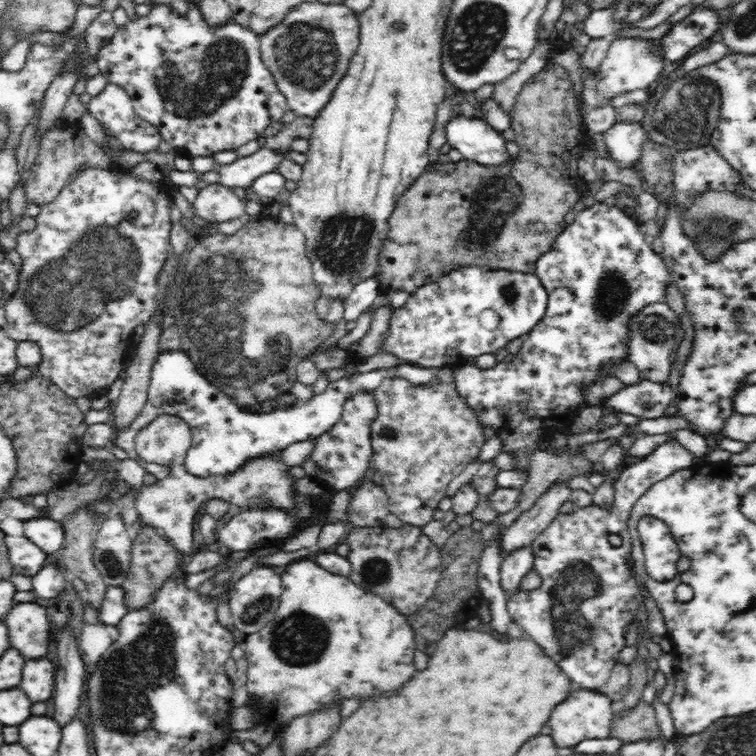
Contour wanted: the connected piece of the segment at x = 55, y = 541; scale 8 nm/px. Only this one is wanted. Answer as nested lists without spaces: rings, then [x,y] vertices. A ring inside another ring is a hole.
[[[48,517],[24,521],[23,535],[49,555],[64,547],[65,533],[63,524]]]

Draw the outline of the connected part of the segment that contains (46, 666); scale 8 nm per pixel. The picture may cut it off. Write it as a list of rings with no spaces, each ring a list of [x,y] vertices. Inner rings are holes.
[[[28,660],[20,688],[32,702],[44,702],[54,694],[56,668],[50,660]]]

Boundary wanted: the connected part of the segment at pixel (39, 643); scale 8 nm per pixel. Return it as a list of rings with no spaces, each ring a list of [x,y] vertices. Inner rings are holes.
[[[38,603],[16,604],[4,620],[10,634],[10,646],[18,646],[16,650],[28,658],[42,658],[50,648],[52,636],[56,635],[46,612]]]

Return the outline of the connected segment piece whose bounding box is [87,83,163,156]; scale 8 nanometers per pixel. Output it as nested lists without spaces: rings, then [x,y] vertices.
[[[109,83],[100,95],[94,96],[87,105],[87,112],[92,114],[102,124],[106,134],[119,140],[123,150],[134,150],[141,156],[145,152],[156,150],[163,141],[162,135],[160,135],[158,129],[152,123],[137,116],[136,111],[133,109],[130,96],[124,88],[116,84]]]

